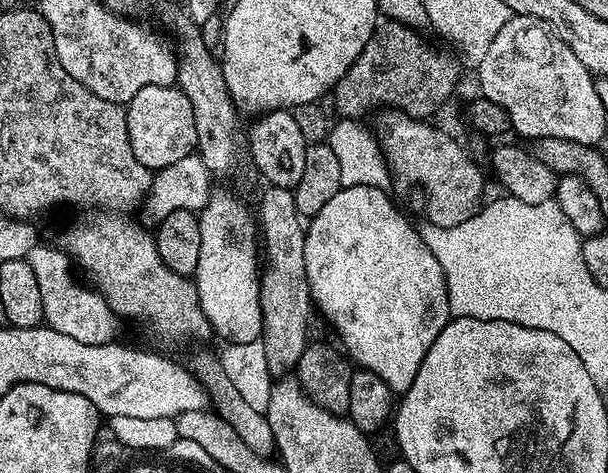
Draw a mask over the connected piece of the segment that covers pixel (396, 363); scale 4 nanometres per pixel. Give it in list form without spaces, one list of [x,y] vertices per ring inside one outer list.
[[[362,184],[348,188],[342,187],[337,194],[333,194],[333,198],[329,198],[329,202],[325,202],[325,206],[321,206],[321,210],[317,210],[317,214],[310,217],[309,223],[306,225],[305,270],[307,271],[307,285],[311,291],[312,301],[317,305],[318,311],[320,308],[331,319],[331,324],[335,327],[336,334],[339,335],[340,341],[338,340],[338,343],[345,349],[346,355],[360,369],[380,376],[389,385],[392,393],[402,394],[409,390],[409,386],[413,386],[413,378],[417,378],[417,370],[421,366],[429,346],[433,346],[433,338],[437,338],[437,334],[441,334],[441,330],[447,325],[447,321],[452,319],[452,315],[441,262],[437,262],[437,258],[433,258],[433,250],[429,250],[429,246],[425,246],[422,231],[418,227],[414,228],[395,209],[394,202],[385,193],[383,188]]]

